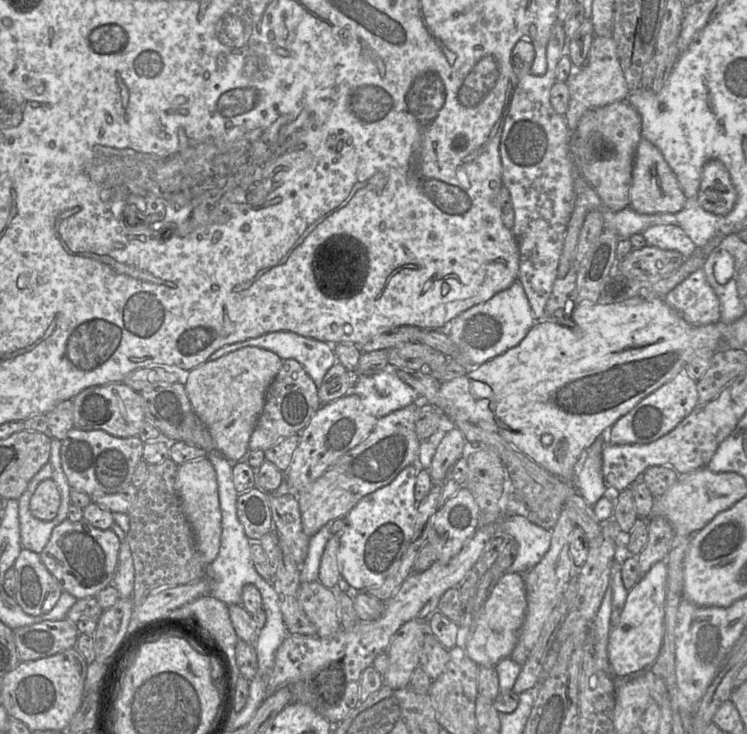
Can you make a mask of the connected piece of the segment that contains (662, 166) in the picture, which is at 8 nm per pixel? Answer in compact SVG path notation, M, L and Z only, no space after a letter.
M642 137L635 153L629 206L640 214L677 213L684 209L686 201L679 181L661 151Z

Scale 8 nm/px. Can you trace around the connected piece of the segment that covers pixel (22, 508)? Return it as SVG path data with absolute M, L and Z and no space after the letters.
M47 462L30 480L27 488L18 499L21 546L23 549L31 550L37 554L40 554L47 545L52 530L64 520L68 519L59 520L57 523L55 523L55 519L42 521L35 518L30 512L30 499L35 489L43 480L52 478L52 475L53 468L51 464Z

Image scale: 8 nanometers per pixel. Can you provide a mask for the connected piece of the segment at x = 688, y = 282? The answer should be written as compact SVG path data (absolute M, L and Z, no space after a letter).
M703 268L689 275L664 298L688 323L707 325L721 320L720 301Z

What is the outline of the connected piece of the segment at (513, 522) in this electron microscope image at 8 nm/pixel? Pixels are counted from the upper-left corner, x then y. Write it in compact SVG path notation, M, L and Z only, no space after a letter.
M504 516L498 522L499 531L516 540L518 551L506 572L525 574L538 564L549 550L551 531L530 522L525 516Z

